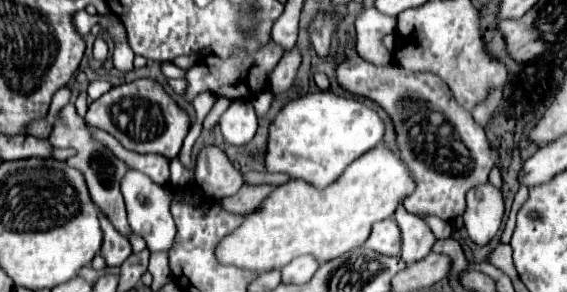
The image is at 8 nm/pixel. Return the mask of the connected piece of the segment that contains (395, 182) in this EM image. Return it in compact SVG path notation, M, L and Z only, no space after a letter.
M378 145L358 157L326 189L314 189L298 179L276 187L256 211L246 215L240 227L216 245L216 261L256 273L280 269L296 255L314 255L318 263L332 261L360 247L368 239L372 223L392 217L396 205L412 191L414 181L408 169L398 161L398 153Z

